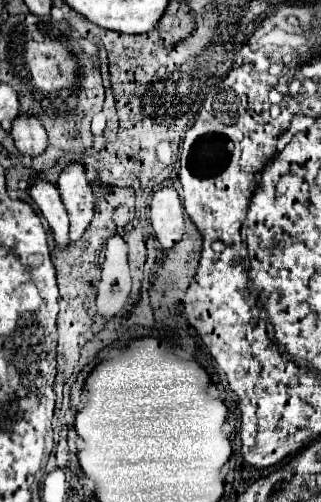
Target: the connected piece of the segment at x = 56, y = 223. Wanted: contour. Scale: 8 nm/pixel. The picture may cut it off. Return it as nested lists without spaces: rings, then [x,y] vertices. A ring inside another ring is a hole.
[[[34,178],[28,186],[28,192],[30,192],[32,200],[36,202],[36,206],[40,208],[42,216],[48,220],[58,248],[64,248],[70,242],[68,214],[62,204],[62,198],[58,194],[58,188],[52,182],[48,182],[46,178]]]

